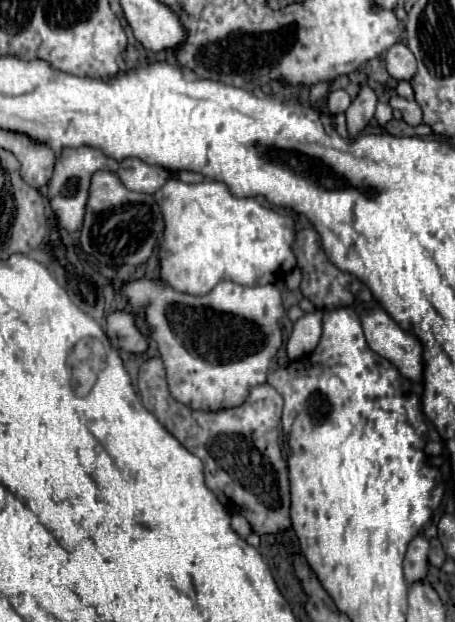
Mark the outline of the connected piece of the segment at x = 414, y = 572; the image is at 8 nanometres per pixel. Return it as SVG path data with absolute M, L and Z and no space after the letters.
M416 536L410 540L404 558L406 582L414 584L414 580L424 580L426 570L428 570L428 540L424 536Z

